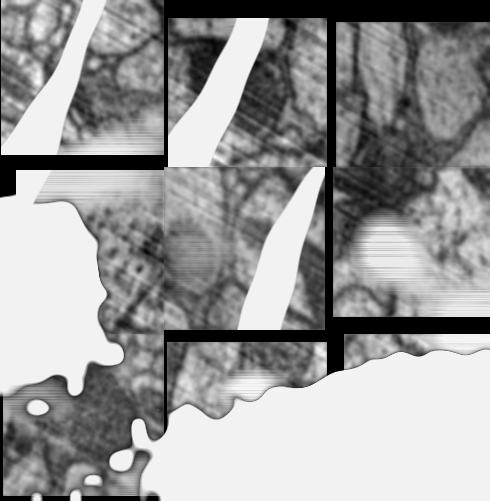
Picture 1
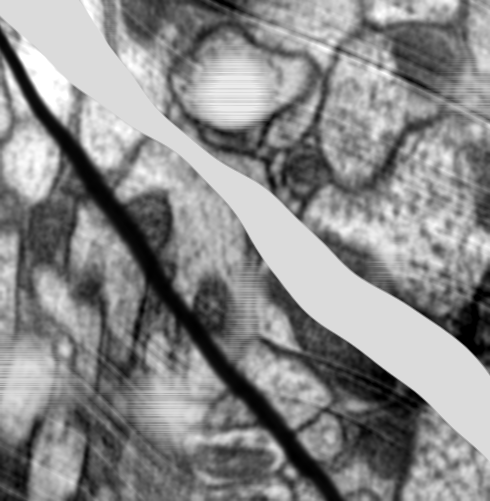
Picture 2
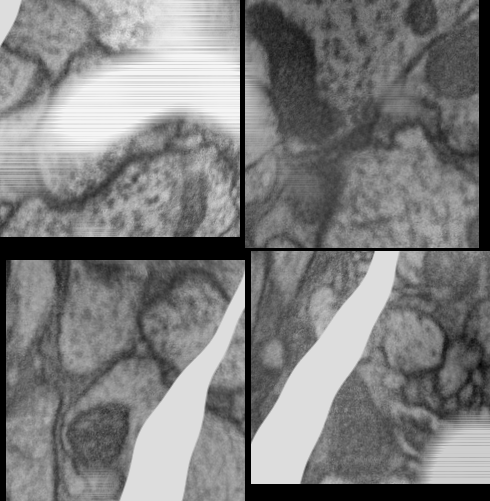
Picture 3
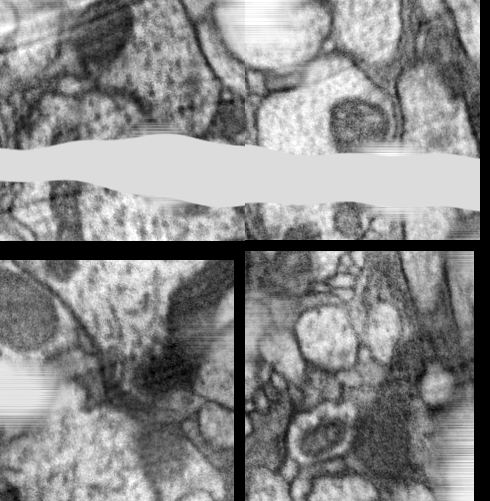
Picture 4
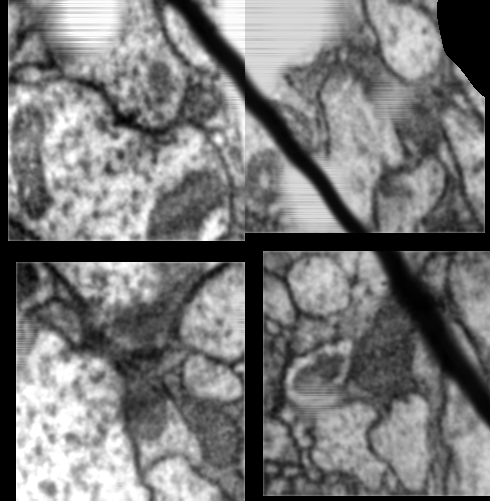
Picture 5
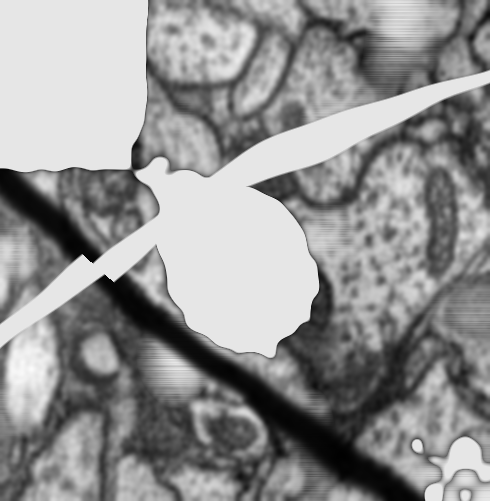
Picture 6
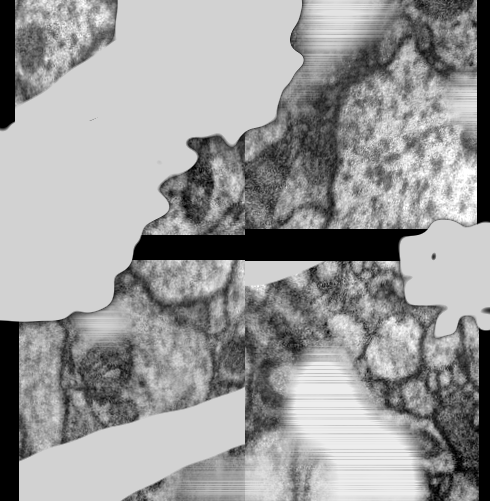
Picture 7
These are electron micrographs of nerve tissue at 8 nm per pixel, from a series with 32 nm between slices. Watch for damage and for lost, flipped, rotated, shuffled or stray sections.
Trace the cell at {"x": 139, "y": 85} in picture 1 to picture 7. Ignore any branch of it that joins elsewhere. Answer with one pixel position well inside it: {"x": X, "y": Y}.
{"x": 262, "y": 133}

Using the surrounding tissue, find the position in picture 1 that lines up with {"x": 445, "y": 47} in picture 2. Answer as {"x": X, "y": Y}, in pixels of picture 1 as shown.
{"x": 269, "y": 78}

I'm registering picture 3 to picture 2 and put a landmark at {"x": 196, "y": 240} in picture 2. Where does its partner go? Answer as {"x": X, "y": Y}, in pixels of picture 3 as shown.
{"x": 198, "y": 486}

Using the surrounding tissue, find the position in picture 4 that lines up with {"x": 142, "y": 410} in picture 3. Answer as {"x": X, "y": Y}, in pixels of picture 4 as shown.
{"x": 318, "y": 111}

